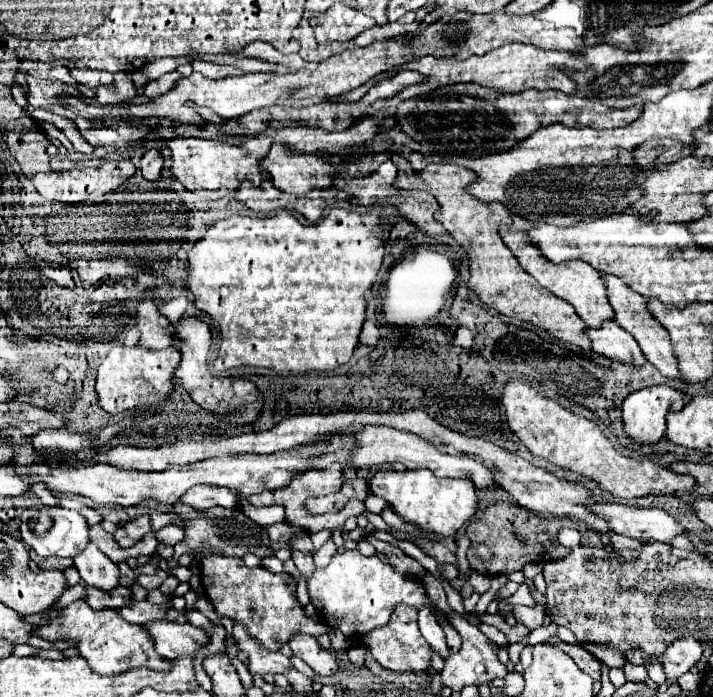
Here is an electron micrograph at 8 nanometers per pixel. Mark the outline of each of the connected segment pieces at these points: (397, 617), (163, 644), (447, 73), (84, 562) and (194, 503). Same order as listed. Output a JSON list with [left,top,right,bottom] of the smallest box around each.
[[362,605,432,671],[146,621,210,659],[388,43,586,93],[74,543,118,591],[180,485,238,511]]

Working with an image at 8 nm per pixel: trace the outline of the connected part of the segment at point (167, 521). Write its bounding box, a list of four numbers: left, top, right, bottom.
[150,511,186,531]

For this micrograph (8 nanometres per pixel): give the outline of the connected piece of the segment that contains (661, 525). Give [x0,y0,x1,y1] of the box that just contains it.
[588,501,688,543]

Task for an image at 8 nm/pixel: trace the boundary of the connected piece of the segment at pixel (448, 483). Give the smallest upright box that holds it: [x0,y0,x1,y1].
[370,469,480,537]

